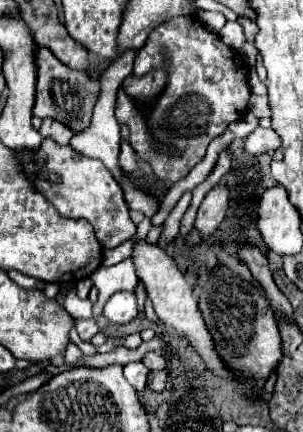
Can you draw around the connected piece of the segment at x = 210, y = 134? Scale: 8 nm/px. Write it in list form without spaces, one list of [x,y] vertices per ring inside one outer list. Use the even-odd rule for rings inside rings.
[[[179,16],[159,24],[137,52],[133,76],[141,78],[163,68],[167,72],[167,84],[157,100],[147,104],[125,94],[121,86],[115,102],[115,118],[121,126],[125,124],[129,128],[129,144],[139,158],[151,164],[157,180],[165,184],[183,180],[203,160],[209,142],[231,122],[245,116],[251,94],[247,84],[249,70],[245,62],[237,62],[235,58],[237,52],[221,44],[221,38],[207,30],[197,16]],[[159,146],[165,146],[167,152],[161,152]]]

